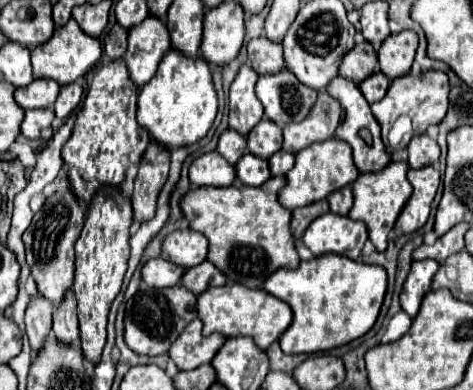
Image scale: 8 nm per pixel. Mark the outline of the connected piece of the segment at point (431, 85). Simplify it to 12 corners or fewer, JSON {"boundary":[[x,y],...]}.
{"boundary":[[443,71],[393,79],[371,111],[387,133],[409,113],[413,135],[445,117],[449,79]]}

